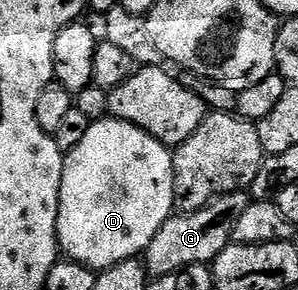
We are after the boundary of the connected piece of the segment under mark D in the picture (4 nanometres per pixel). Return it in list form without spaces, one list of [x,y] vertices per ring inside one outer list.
[[[117,119],[96,121],[88,127],[88,135],[84,135],[81,143],[76,143],[76,147],[72,147],[72,151],[65,154],[62,162],[60,199],[58,200],[58,244],[61,252],[69,260],[86,265],[89,269],[101,271],[111,269],[121,261],[137,258],[139,255],[145,254],[148,243],[152,243],[156,231],[160,231],[160,227],[164,227],[164,223],[174,212],[174,154],[167,146],[161,145],[155,137],[148,135],[148,131],[144,131],[127,121]]]

